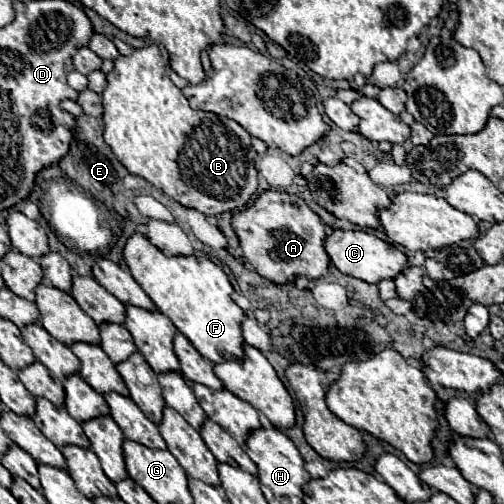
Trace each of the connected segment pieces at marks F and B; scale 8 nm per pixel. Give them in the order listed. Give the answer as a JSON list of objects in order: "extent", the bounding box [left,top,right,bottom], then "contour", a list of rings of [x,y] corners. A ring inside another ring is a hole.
[{"extent":[124,234,244,362],"contour":[[[134,234],[124,248],[124,262],[134,280],[152,298],[156,308],[168,316],[174,326],[192,342],[192,346],[210,362],[240,360],[244,356],[242,320],[244,310],[232,300],[232,284],[220,266],[206,256],[166,256],[142,234]]]},{"extent":[102,44,258,216],"contour":[[[156,44],[134,50],[130,56],[120,56],[114,70],[108,74],[108,86],[102,94],[104,104],[104,140],[128,168],[128,172],[142,176],[152,186],[180,202],[196,208],[206,216],[242,210],[258,188],[258,172],[254,168],[254,148],[250,134],[234,120],[216,116],[204,110],[192,110],[178,86],[168,78],[166,62]]]}]

